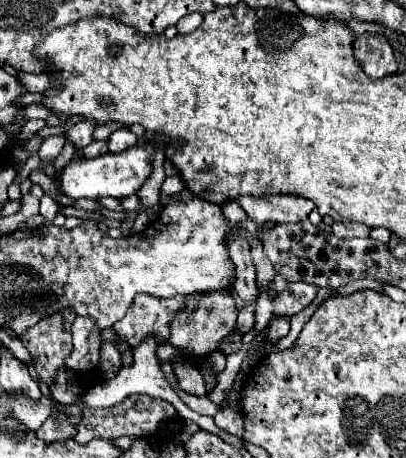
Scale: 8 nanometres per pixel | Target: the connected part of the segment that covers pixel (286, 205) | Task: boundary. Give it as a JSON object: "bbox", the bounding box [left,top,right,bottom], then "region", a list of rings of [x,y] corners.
{"bbox":[237,196,321,224],"region":[[[239,196],[237,204],[253,222],[311,222],[319,224],[321,216],[311,204],[301,196]]]}

